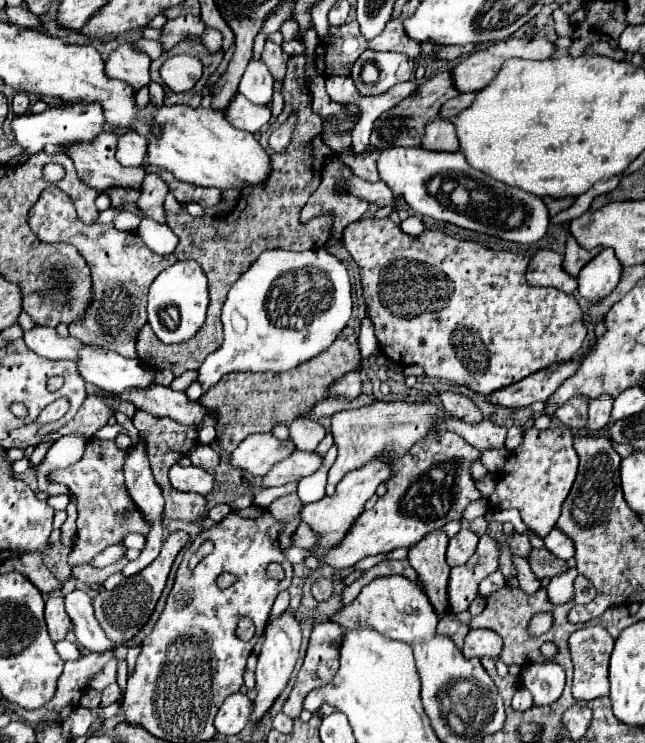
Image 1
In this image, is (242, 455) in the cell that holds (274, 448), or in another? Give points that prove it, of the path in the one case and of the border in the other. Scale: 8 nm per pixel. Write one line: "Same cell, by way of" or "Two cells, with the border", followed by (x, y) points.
Same cell, by way of (258, 453)

